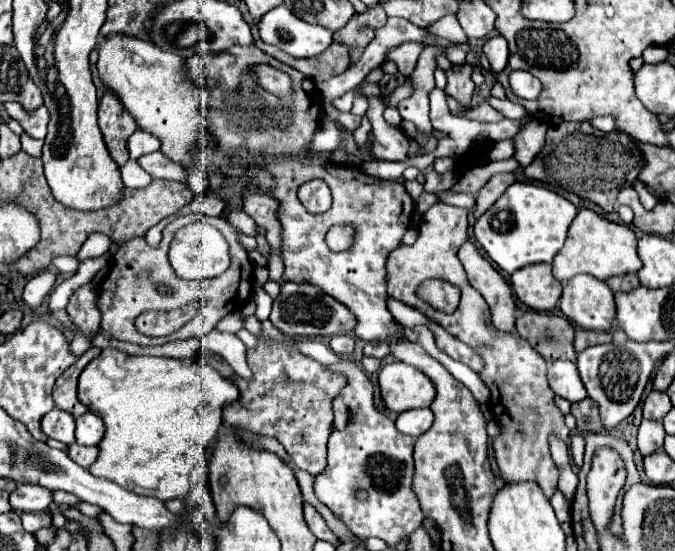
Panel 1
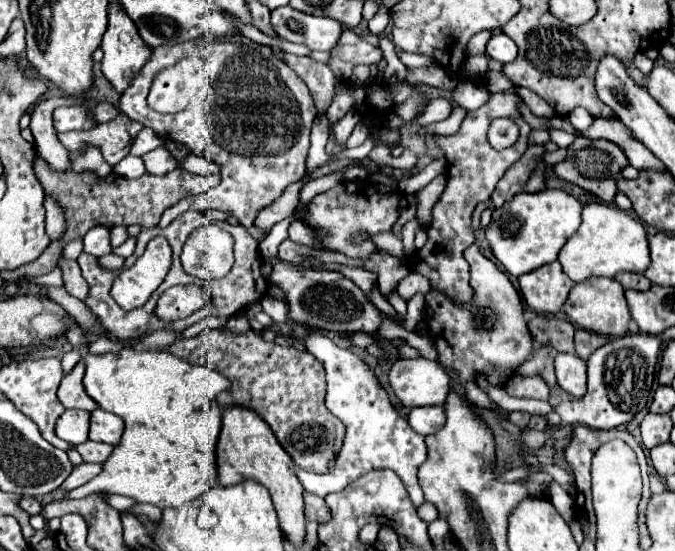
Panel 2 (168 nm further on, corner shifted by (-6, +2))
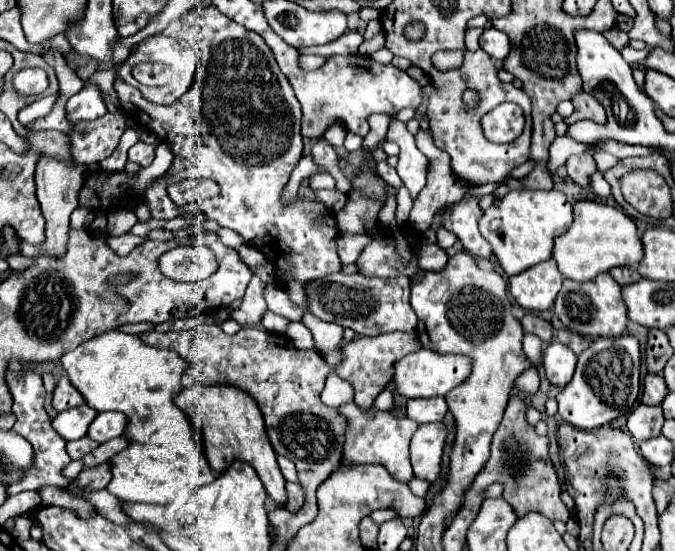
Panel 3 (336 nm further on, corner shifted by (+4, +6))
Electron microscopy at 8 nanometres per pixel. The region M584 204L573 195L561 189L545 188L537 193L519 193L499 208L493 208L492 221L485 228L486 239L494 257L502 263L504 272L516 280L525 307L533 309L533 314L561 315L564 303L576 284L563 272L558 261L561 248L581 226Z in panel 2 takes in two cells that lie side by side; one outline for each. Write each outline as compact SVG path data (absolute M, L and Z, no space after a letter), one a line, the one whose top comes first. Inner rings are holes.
M545 188L537 193L519 193L499 208L493 208L492 221L485 228L486 239L494 257L502 263L504 272L516 280L520 275L531 273L542 265L558 260L561 248L581 226L584 204L561 189Z
M556 260L520 275L516 285L525 307L531 307L533 314L561 315L567 296L576 284Z

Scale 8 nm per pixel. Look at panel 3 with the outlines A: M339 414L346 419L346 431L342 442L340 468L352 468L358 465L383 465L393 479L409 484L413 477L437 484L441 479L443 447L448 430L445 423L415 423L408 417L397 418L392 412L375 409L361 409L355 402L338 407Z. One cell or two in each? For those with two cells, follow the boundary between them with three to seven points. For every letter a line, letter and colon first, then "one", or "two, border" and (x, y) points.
A: two, border (419, 425), (412, 433), (409, 441), (409, 462), (414, 475)

